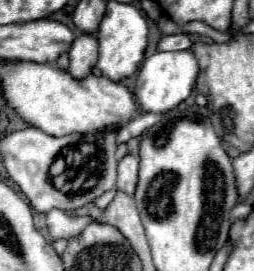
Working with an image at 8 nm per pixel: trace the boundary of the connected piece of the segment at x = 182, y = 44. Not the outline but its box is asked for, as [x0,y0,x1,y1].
[159,34,193,50]

